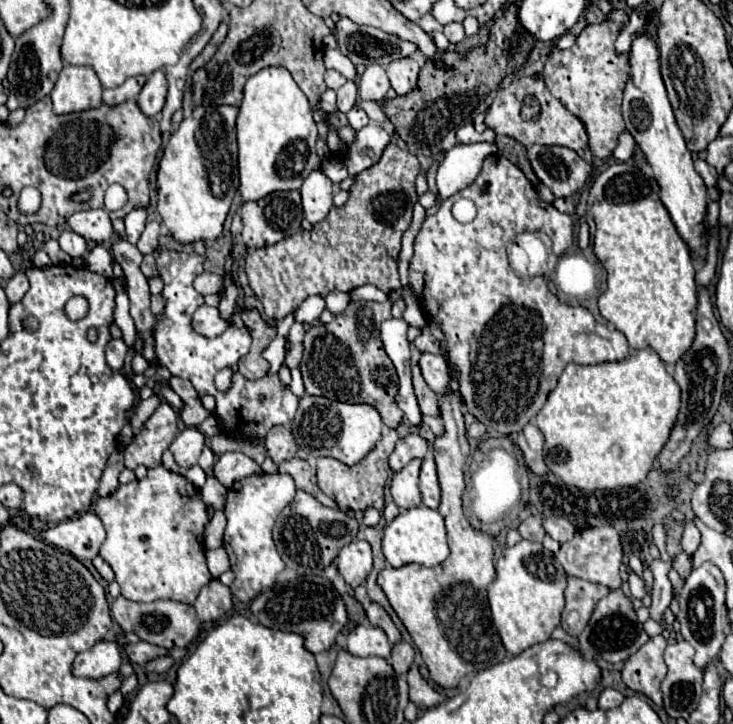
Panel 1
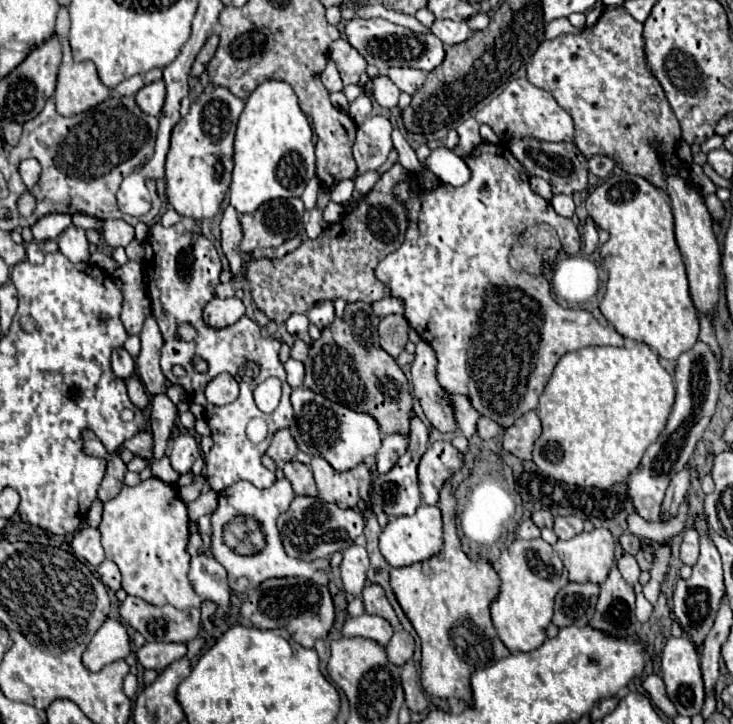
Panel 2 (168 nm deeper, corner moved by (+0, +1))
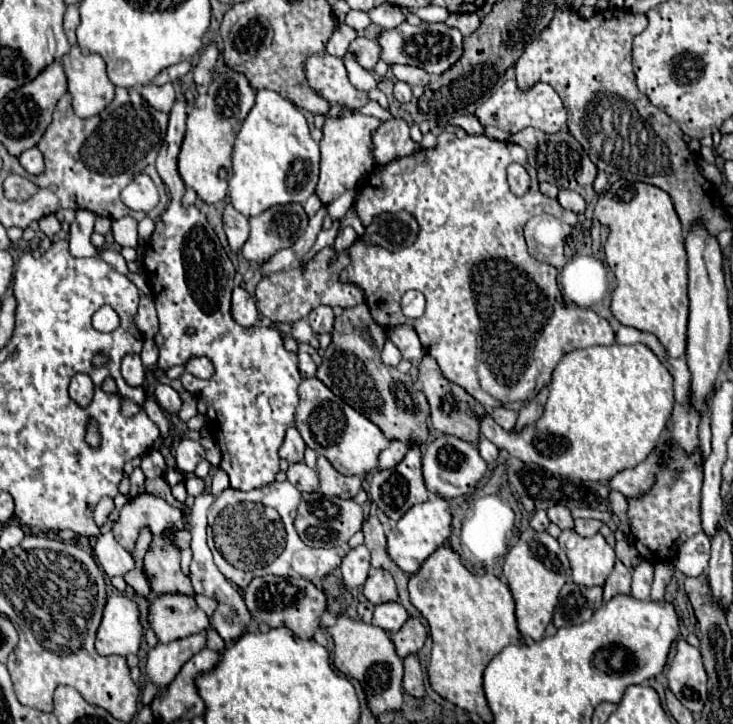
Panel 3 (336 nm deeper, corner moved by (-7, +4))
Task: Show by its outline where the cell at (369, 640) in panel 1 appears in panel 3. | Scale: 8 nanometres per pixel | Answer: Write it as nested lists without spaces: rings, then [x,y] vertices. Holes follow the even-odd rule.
[[[396,601],[382,603],[382,605],[376,605],[372,625],[378,625],[388,633],[396,633],[406,623],[406,619],[408,619],[408,613],[404,611],[404,607],[400,603],[396,603]]]

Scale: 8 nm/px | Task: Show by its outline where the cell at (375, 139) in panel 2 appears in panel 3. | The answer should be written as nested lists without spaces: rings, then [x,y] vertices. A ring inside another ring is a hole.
[[[392,117],[382,121],[372,133],[372,157],[376,165],[386,165],[394,159],[412,155],[420,149],[418,143],[410,139],[408,125],[402,117]]]

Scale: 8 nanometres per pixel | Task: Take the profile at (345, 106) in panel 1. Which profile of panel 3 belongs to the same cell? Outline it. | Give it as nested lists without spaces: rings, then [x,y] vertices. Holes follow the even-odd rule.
[[[356,37],[348,51],[356,57],[356,61],[366,69],[366,71],[372,71],[378,63],[378,55],[380,55],[380,47],[376,41],[370,41],[366,37]]]

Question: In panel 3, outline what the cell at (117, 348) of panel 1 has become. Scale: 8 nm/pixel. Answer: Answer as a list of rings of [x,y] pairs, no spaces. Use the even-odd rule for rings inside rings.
[[[126,355],[122,359],[120,371],[122,371],[122,377],[128,381],[128,385],[132,385],[132,387],[142,387],[144,385],[146,369],[144,369],[144,363],[142,363],[140,355]]]

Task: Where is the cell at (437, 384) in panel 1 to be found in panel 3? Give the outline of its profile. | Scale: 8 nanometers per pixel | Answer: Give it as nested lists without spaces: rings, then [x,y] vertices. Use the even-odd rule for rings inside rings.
[[[642,343],[636,345],[608,345],[608,347],[586,347],[566,353],[554,369],[550,395],[544,407],[544,415],[522,433],[500,429],[492,415],[480,419],[480,435],[490,439],[496,447],[506,449],[510,455],[524,463],[540,465],[546,471],[562,477],[574,477],[582,481],[610,481],[624,469],[636,467],[648,457],[666,431],[666,423],[674,407],[674,379],[658,357]]]

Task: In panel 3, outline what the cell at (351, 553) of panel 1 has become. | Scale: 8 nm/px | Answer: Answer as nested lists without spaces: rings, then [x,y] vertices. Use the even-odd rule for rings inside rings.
[[[360,545],[356,549],[350,549],[350,553],[342,559],[342,577],[346,587],[362,587],[368,579],[370,569],[370,551]]]

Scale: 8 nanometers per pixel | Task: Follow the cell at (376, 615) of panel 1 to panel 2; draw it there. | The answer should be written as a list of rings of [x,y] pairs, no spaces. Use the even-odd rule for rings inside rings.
[[[367,584],[363,588],[363,596],[361,596],[363,604],[365,604],[365,612],[367,614],[377,614],[385,620],[389,620],[393,624],[393,628],[397,628],[399,620],[395,616],[395,610],[393,606],[389,604],[387,596],[385,596],[385,590],[379,586],[379,584]]]

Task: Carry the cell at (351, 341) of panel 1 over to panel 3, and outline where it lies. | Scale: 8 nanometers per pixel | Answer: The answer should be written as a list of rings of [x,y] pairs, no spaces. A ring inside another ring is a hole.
[[[362,303],[346,309],[340,317],[336,317],[332,343],[322,353],[322,363],[316,371],[316,377],[342,401],[374,421],[388,439],[424,445],[428,439],[428,401],[422,391],[412,387],[408,373],[382,363],[380,353],[386,339],[386,329],[372,317],[368,305]]]

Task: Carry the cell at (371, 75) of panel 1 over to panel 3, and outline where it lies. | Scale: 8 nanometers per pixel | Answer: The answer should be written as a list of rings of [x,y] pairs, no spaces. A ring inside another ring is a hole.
[[[394,81],[394,97],[396,97],[400,103],[410,103],[410,99],[412,99],[410,85],[404,83],[404,81]]]

